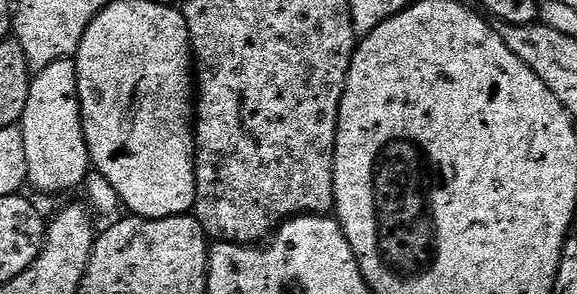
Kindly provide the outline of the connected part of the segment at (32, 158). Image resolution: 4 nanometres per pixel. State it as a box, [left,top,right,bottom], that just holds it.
[19,59,90,193]

